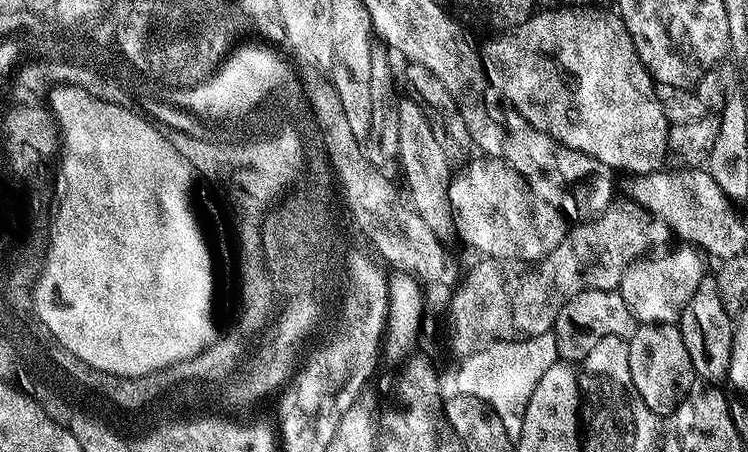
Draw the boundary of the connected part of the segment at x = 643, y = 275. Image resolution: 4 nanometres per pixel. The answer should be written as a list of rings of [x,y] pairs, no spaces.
[[[678,256],[664,262],[648,259],[629,264],[618,291],[637,323],[673,323],[675,314],[688,304],[693,294],[702,286],[702,260],[698,256]]]

